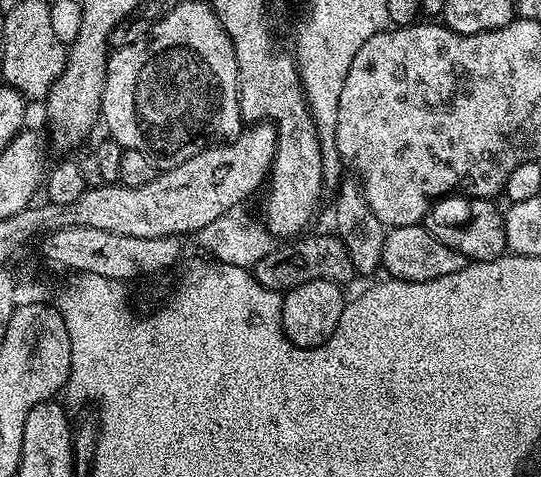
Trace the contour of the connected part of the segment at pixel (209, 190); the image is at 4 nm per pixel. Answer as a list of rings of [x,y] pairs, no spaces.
[[[253,123],[242,128],[239,136],[224,143],[210,145],[208,149],[199,151],[199,155],[191,155],[187,163],[179,163],[179,167],[171,167],[158,172],[151,183],[143,183],[143,187],[127,187],[117,183],[102,183],[96,187],[86,188],[79,199],[71,203],[59,203],[61,209],[53,209],[53,225],[61,228],[93,227],[102,231],[115,232],[119,235],[138,238],[156,239],[160,236],[180,238],[183,233],[196,235],[207,223],[219,219],[227,211],[244,206],[245,200],[262,188],[263,182],[273,165],[273,156],[277,150],[277,126],[272,123]]]

